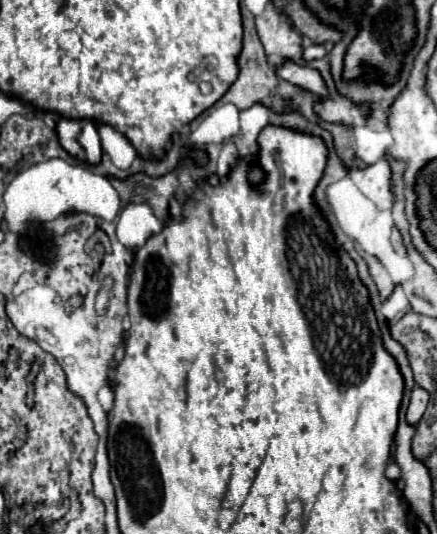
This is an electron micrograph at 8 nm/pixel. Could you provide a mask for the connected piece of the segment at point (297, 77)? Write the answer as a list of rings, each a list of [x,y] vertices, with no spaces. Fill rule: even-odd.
[[[285,59],[277,69],[275,69],[277,77],[305,89],[305,91],[311,91],[315,95],[323,95],[327,97],[329,95],[329,89],[321,77],[321,73],[317,69],[311,69],[309,65],[299,65],[295,63],[293,59]]]

